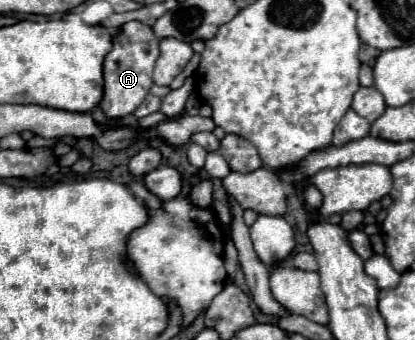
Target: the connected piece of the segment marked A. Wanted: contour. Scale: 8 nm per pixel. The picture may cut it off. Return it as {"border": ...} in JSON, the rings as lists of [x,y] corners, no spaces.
{"border":[[[128,21],[118,27],[112,37],[112,51],[104,59],[104,99],[100,103],[108,119],[120,119],[136,111],[152,87],[154,63],[160,55],[160,39],[154,35],[152,27],[140,21]]]}

